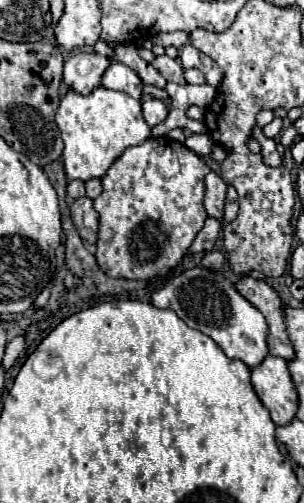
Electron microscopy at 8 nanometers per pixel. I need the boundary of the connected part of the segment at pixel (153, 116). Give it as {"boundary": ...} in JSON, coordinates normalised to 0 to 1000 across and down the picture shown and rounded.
{"boundary":[[[477,189],[470,193],[470,233],[484,241],[490,252],[510,252],[523,249],[530,241],[543,241],[549,233],[549,213],[530,197],[510,197],[497,189]]]}

